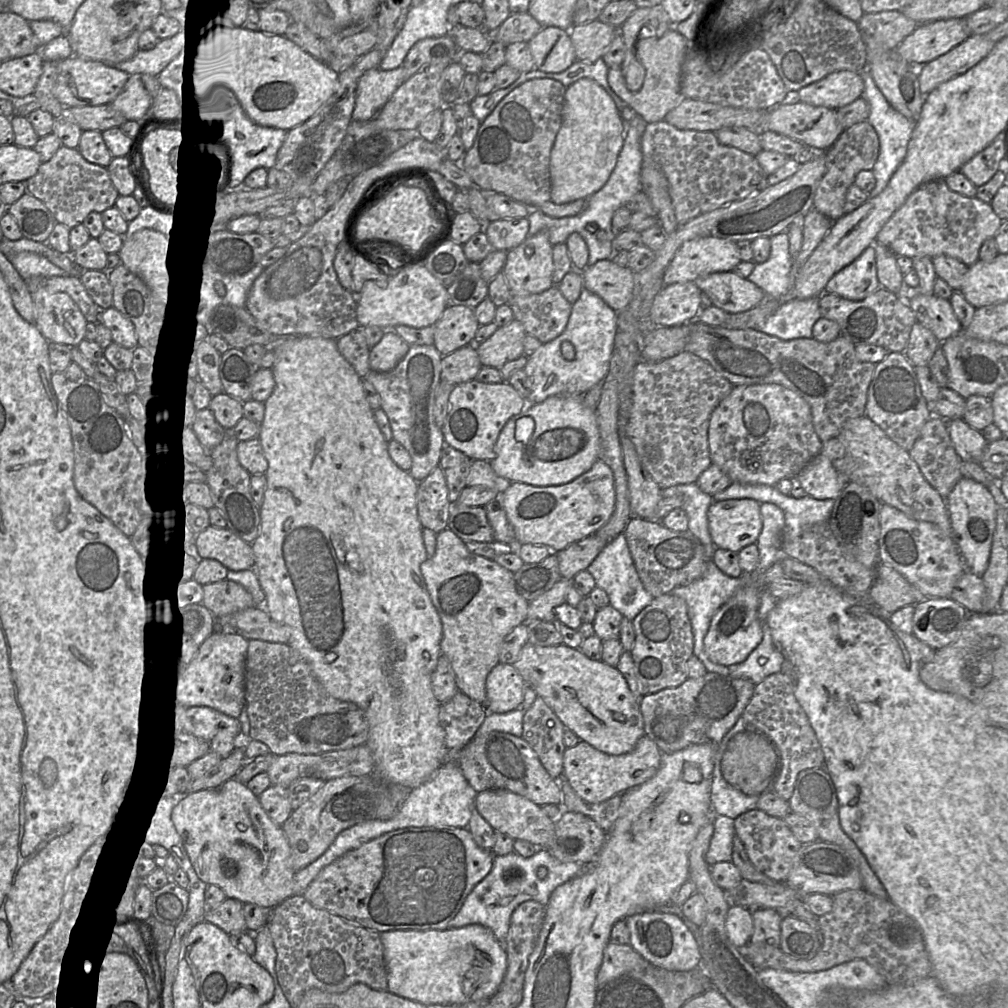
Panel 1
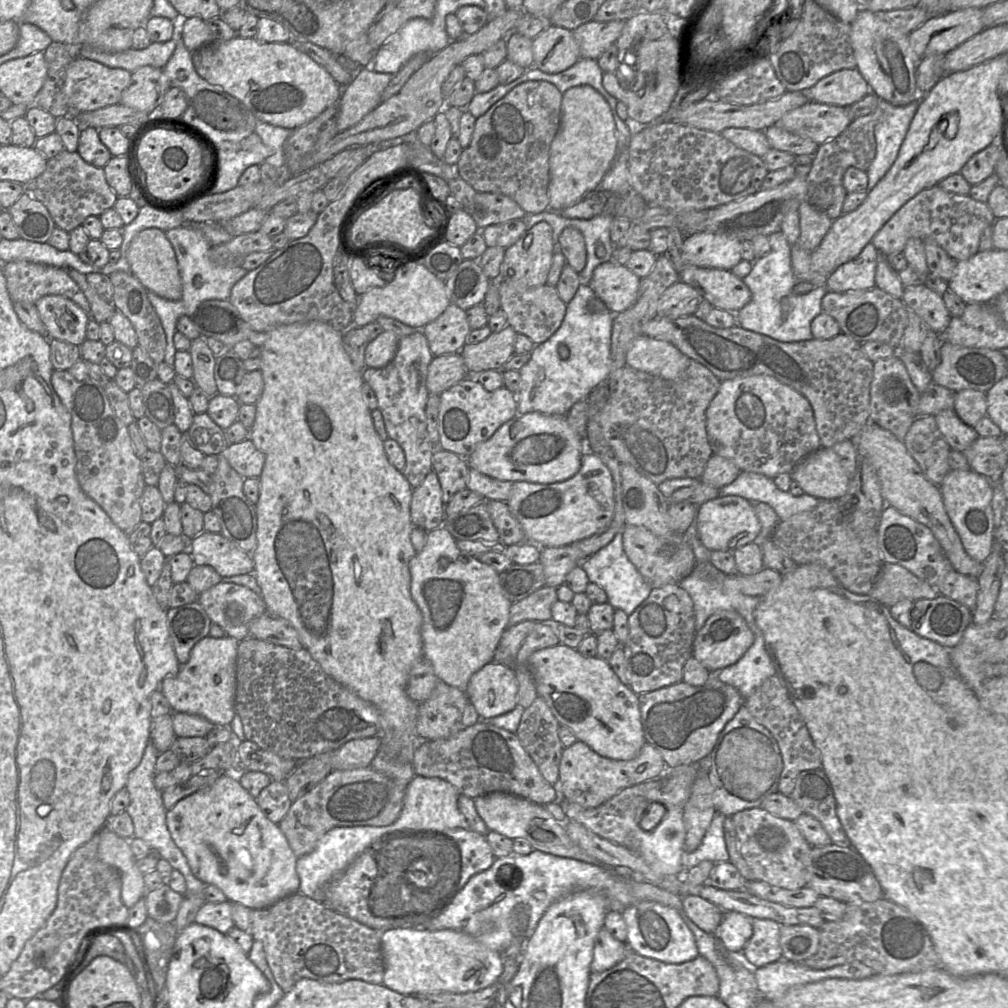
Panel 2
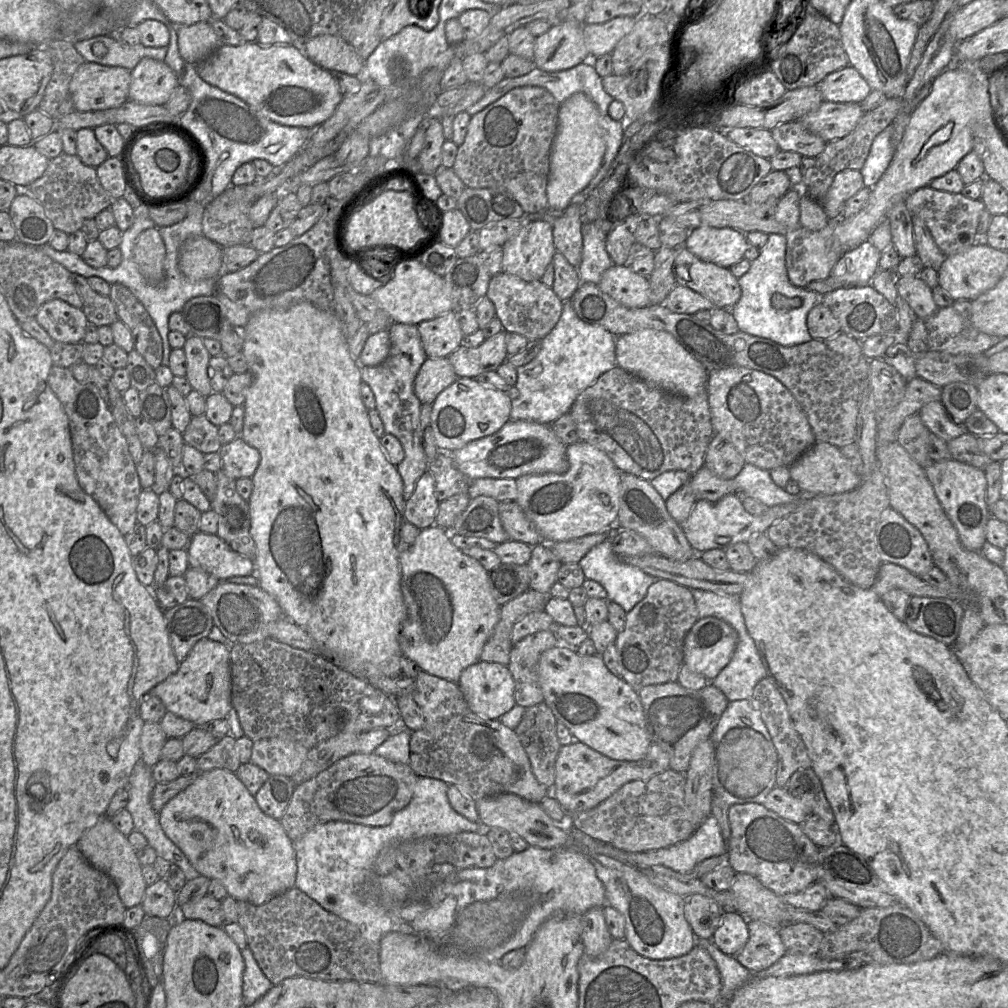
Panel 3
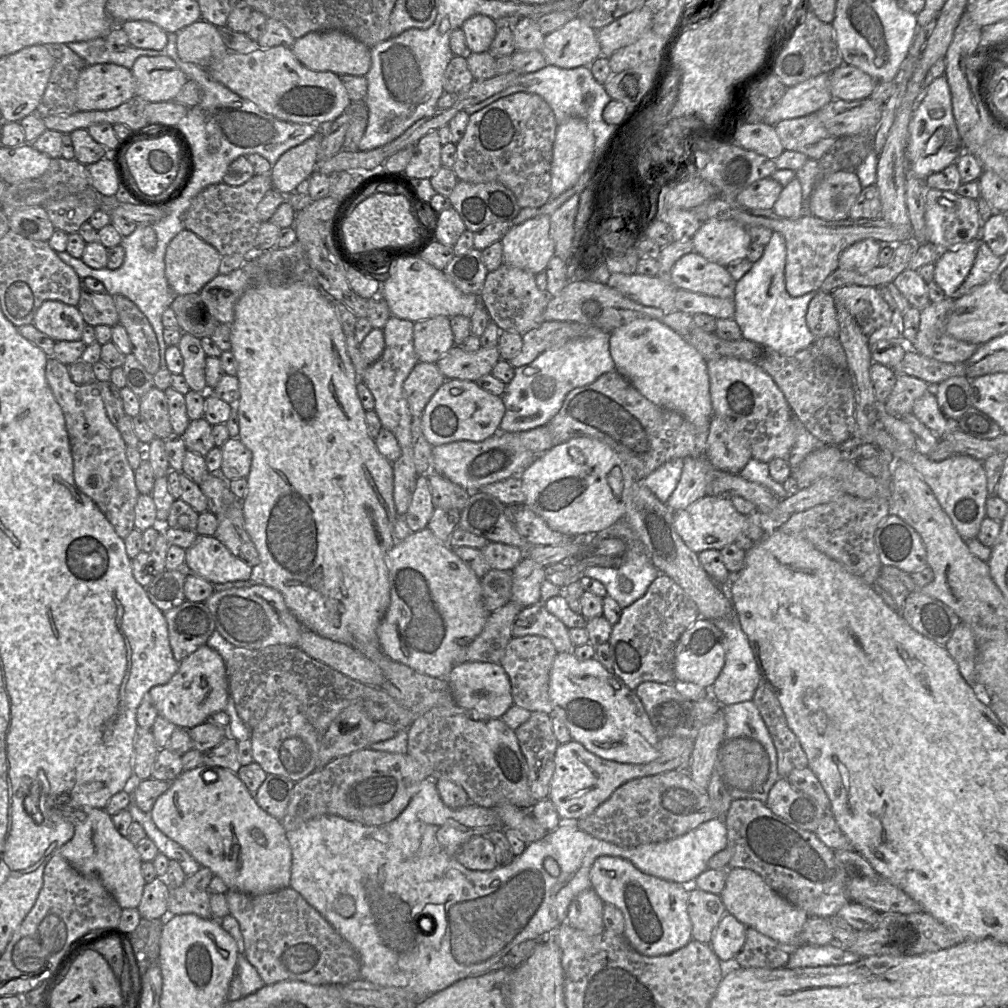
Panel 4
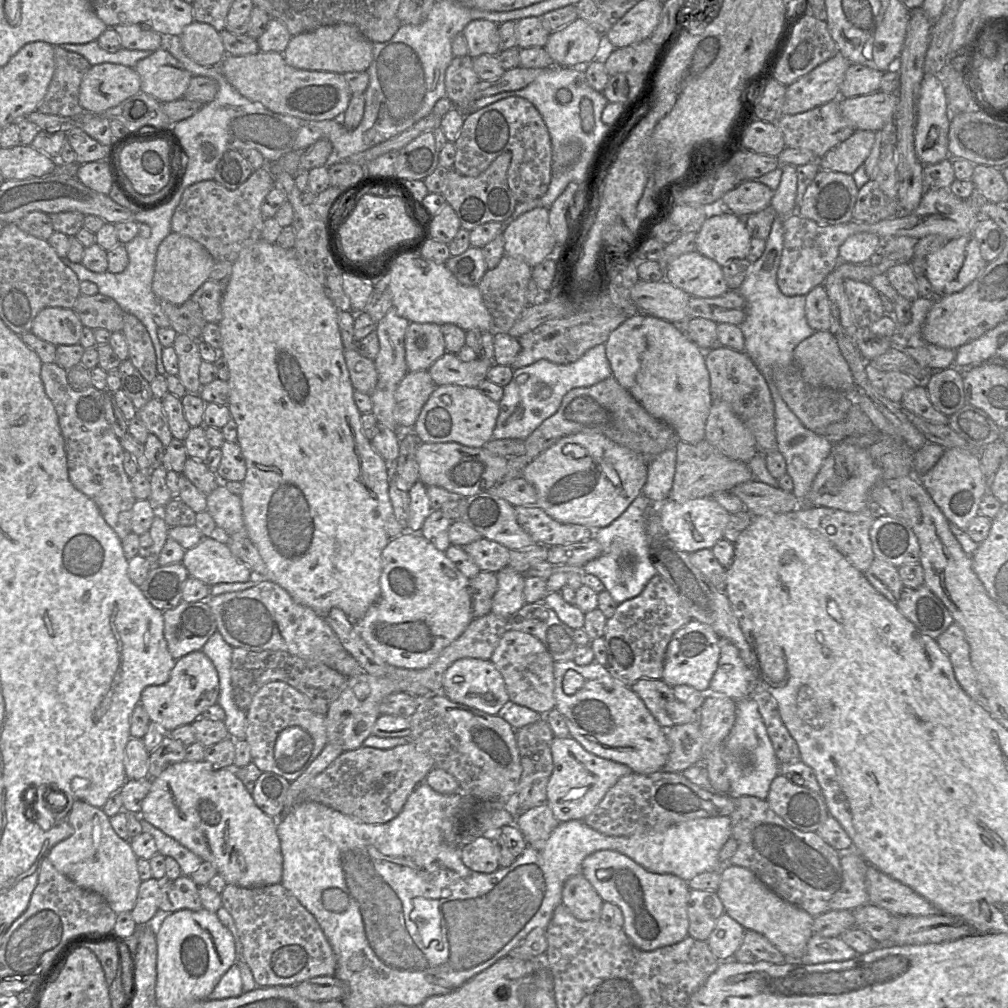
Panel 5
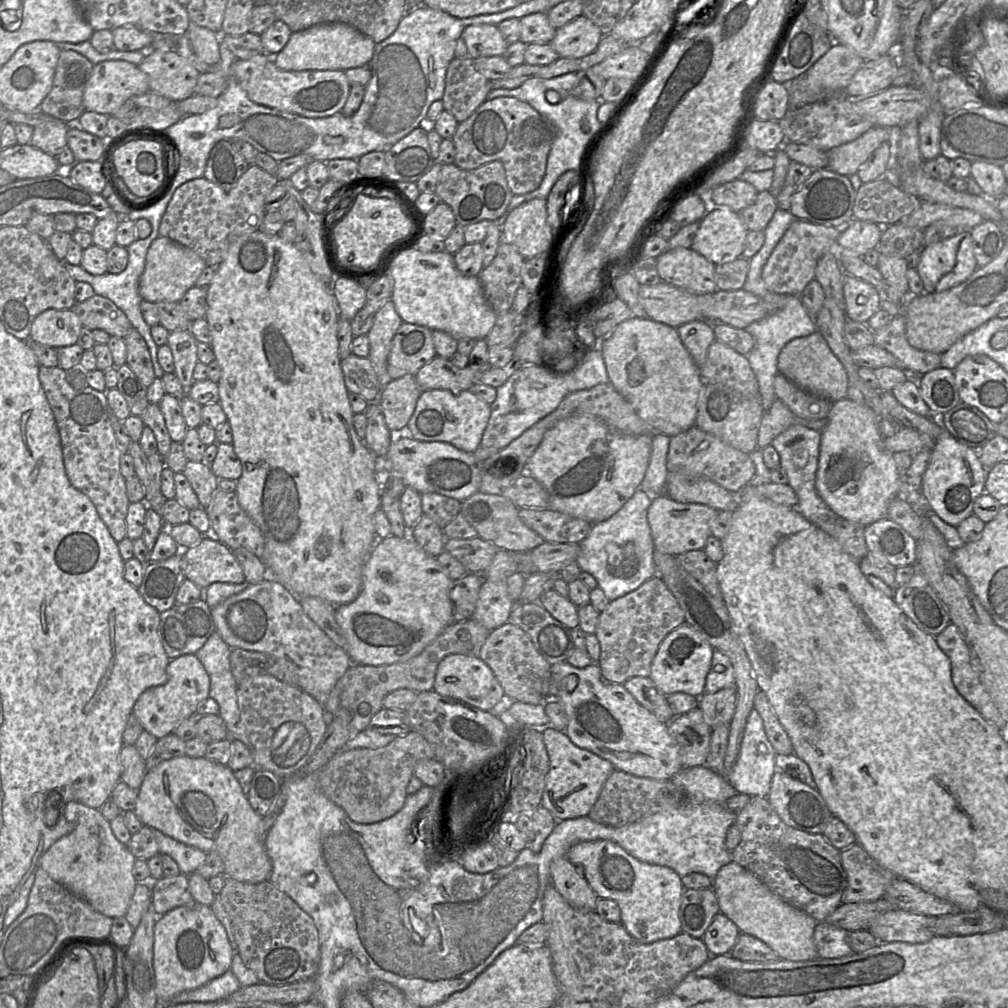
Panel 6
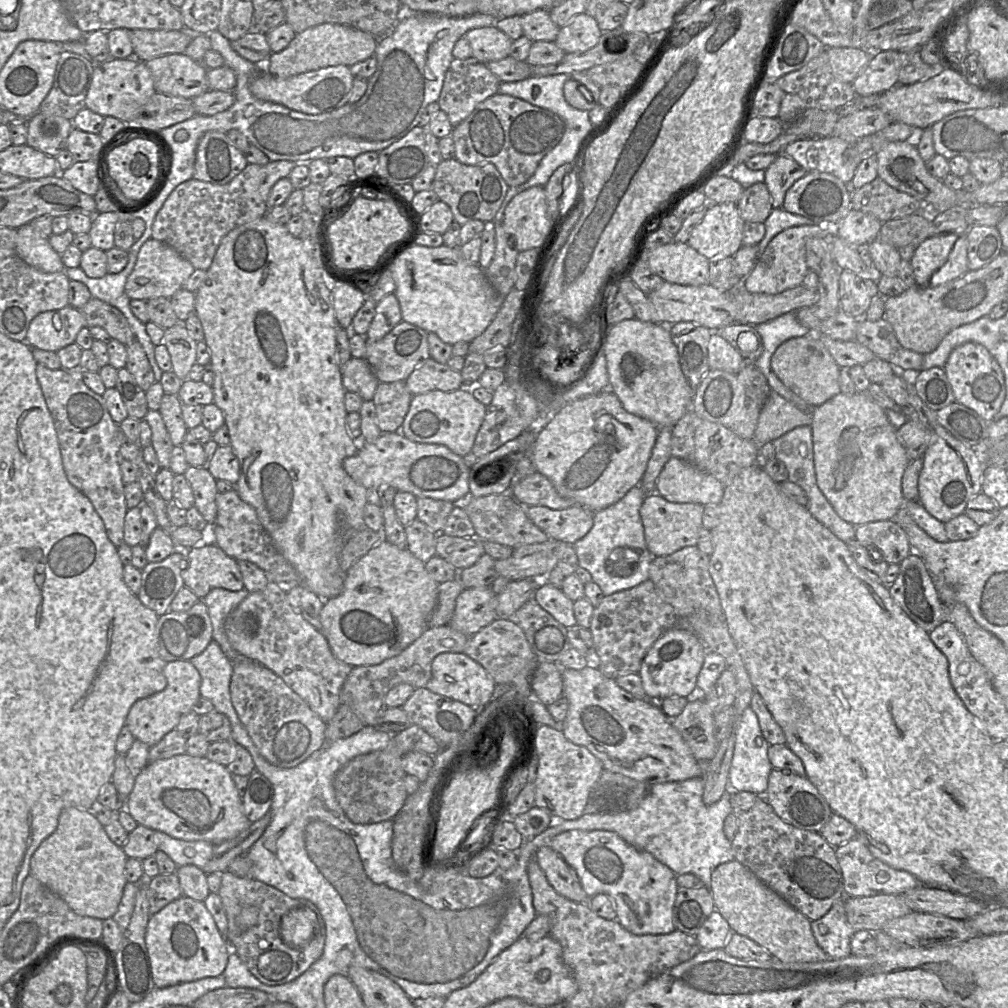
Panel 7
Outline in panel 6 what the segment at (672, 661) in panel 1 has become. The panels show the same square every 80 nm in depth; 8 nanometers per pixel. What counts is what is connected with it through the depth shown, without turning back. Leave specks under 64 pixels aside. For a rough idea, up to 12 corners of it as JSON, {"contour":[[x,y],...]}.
{"contour":[[658,575],[610,601],[594,634],[603,678],[649,677],[684,623]]}

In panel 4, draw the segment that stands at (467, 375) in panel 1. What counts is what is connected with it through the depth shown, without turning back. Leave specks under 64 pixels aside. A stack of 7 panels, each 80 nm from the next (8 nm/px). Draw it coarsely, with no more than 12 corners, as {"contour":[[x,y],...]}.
{"contour":[[418,362],[403,383],[420,417],[446,381],[436,363]]}

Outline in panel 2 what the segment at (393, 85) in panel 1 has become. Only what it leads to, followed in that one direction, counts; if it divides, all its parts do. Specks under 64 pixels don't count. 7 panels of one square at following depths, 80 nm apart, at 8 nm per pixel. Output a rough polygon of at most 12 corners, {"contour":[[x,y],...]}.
{"contour":[[359,68],[342,88],[337,132],[382,102],[393,75]]}

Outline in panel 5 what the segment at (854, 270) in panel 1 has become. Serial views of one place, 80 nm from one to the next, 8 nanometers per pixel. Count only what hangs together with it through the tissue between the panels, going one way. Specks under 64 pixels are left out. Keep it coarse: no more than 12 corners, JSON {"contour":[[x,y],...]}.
{"contour":[[857,233],[839,248],[840,262],[863,264],[882,245],[873,233]]}

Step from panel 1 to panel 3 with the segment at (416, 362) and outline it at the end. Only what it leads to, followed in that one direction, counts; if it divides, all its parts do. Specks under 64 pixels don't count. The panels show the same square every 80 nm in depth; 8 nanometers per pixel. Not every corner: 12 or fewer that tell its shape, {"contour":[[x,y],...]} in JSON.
{"contour":[[392,323],[387,358],[361,366],[404,458],[403,497],[429,467],[413,388],[428,357],[416,325]]}

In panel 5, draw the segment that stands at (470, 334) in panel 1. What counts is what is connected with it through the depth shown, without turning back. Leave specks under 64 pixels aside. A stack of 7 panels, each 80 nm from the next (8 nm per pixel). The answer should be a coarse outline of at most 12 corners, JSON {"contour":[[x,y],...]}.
{"contour":[[411,322],[409,372],[428,370],[446,353],[441,325]]}

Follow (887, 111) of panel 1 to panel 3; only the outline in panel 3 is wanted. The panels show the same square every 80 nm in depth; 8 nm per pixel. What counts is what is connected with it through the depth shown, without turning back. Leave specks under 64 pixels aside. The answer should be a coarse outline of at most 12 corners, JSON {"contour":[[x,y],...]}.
{"contour":[[889,125],[873,140],[860,169],[873,188],[890,165],[896,146]]}

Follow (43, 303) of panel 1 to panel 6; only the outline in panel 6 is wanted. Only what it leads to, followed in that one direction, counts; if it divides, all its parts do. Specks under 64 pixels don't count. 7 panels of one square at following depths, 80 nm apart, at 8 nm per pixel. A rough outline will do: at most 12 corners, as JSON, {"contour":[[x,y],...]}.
{"contour":[[47,309],[30,340],[73,345],[83,325],[71,309]]}

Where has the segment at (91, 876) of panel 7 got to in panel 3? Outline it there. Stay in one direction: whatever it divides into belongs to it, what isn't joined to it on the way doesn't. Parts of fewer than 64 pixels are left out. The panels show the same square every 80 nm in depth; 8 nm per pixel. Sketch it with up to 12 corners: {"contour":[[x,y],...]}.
{"contour":[[100,817],[75,846],[115,882],[126,909],[147,885],[137,851]]}

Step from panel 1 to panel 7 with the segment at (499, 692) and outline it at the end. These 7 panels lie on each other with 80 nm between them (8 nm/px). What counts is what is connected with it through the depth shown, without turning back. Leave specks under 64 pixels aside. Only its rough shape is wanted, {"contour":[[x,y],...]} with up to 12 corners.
{"contour":[[464,653],[433,659],[425,688],[480,709],[496,684]]}

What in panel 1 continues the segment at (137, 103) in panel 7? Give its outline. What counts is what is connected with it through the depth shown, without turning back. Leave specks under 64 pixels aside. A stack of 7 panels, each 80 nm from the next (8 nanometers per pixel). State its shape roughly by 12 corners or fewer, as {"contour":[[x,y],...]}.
{"contour":[[73,55],[53,95],[65,108],[110,104],[129,76]]}

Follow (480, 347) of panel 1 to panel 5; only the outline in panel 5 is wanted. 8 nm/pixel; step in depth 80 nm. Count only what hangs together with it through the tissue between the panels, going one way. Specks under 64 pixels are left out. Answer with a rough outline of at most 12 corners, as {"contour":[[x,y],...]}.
{"contour":[[445,353],[427,371],[436,386],[477,388],[493,364]]}

